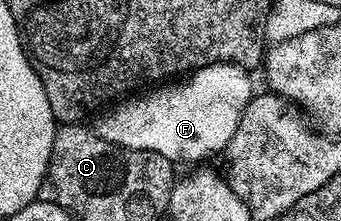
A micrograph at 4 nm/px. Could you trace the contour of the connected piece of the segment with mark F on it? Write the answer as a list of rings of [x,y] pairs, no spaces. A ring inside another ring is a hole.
[[[208,64],[179,82],[165,83],[160,92],[144,90],[139,93],[140,100],[121,99],[112,106],[117,108],[109,107],[103,113],[105,116],[94,124],[94,131],[120,148],[150,150],[173,162],[200,160],[219,148],[220,151],[227,149],[234,138],[242,114],[254,95],[248,76],[251,75],[237,64]]]

